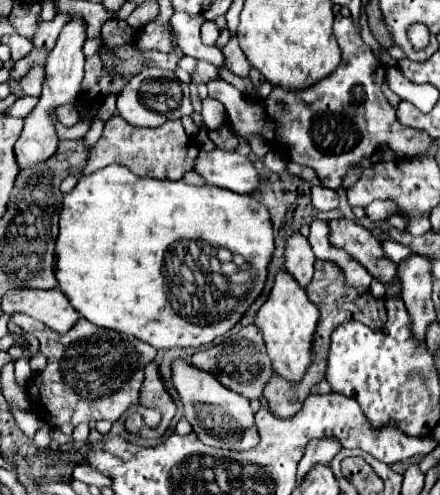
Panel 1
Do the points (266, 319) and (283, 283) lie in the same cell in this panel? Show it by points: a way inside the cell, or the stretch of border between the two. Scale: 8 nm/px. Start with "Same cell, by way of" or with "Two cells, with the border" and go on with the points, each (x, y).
Same cell, by way of (277, 303)

